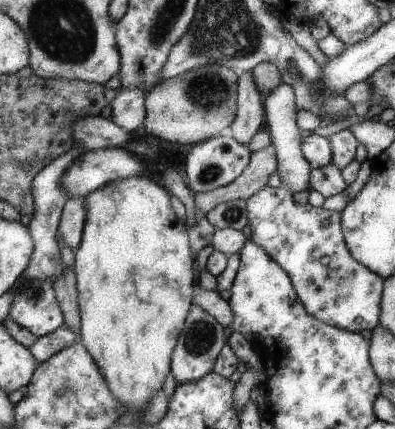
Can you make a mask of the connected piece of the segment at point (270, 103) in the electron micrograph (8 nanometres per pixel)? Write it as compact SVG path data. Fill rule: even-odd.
M281 83L276 86L272 92L267 93L262 99L264 108L264 122L268 127L272 138L272 145L276 152L276 169L274 172L280 178L280 184L287 187L289 191L299 192L300 190L309 190L309 173L311 167L309 163L303 158L299 136L299 128L295 123L295 114L297 108L294 105L294 92L289 85Z

